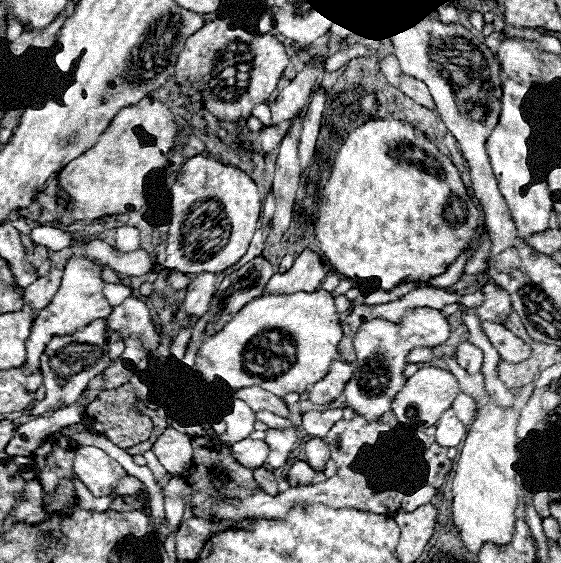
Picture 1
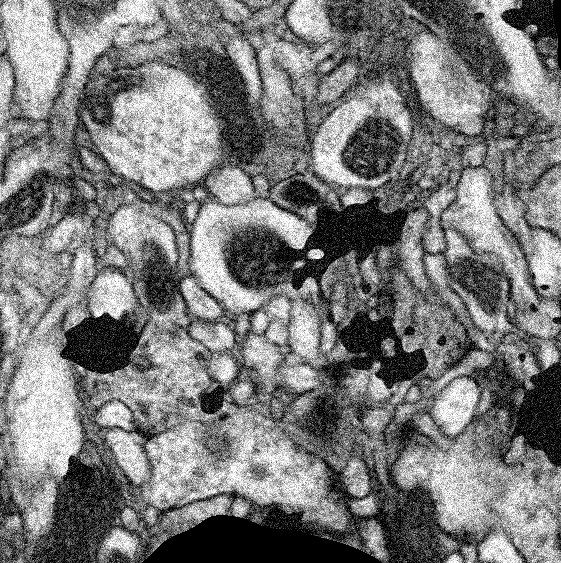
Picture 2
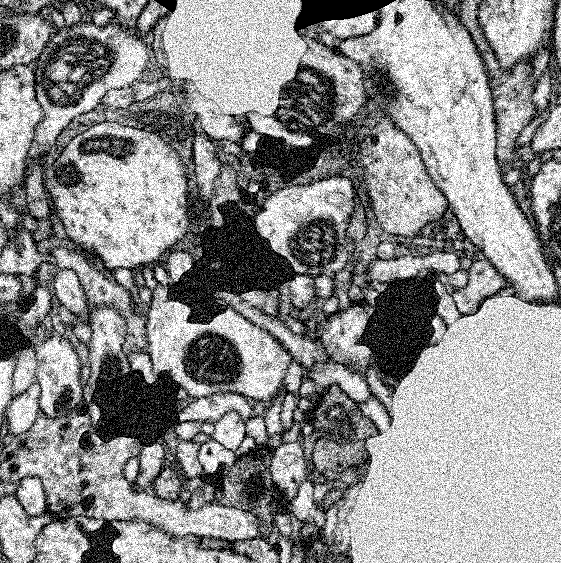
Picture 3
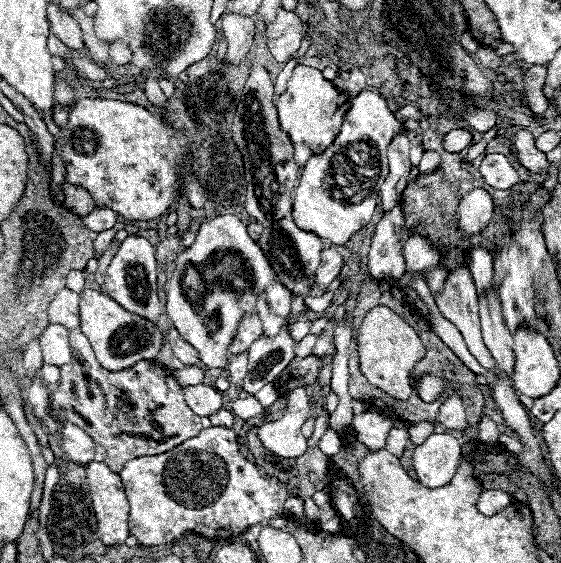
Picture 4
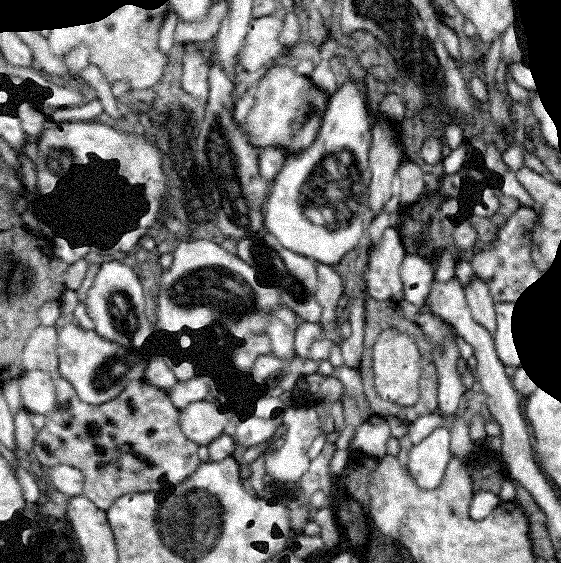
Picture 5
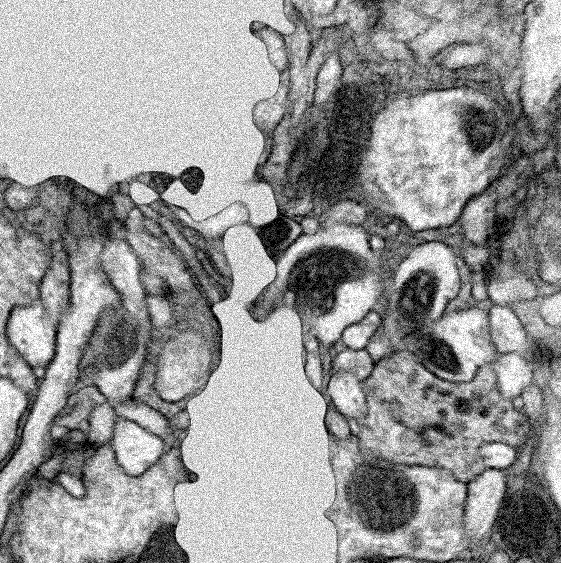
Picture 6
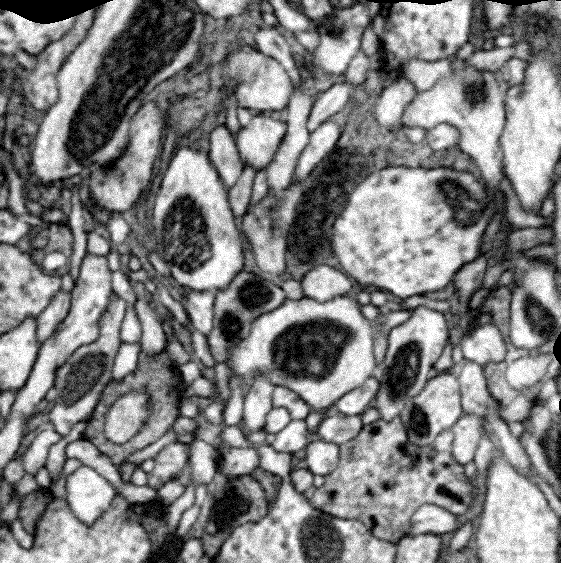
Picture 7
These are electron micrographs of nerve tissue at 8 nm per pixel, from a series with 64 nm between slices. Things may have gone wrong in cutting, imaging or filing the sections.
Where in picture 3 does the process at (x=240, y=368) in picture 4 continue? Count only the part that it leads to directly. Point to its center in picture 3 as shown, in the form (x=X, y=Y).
(x=187, y=451)

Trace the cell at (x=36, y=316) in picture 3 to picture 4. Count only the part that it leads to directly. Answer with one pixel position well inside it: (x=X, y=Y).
(x=63, y=311)

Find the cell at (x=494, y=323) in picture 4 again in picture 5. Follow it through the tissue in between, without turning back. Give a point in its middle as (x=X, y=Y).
(x=477, y=294)

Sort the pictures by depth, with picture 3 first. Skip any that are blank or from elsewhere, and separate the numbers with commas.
3, 1, 2, 7, 6, 5, 4

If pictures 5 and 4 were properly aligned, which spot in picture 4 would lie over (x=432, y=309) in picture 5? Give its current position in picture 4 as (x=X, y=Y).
(x=435, y=304)

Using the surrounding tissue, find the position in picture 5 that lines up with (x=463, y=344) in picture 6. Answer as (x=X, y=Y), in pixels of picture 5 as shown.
(x=83, y=365)

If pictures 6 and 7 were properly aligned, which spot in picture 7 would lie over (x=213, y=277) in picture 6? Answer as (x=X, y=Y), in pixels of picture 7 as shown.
(x=185, y=333)

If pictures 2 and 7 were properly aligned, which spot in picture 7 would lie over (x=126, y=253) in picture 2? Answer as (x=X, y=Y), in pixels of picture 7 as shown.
(x=432, y=359)

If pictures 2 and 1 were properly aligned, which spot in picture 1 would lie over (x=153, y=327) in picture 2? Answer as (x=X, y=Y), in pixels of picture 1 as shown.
(x=382, y=410)

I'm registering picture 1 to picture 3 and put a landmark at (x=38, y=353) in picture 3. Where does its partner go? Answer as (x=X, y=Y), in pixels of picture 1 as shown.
(x=454, y=387)

